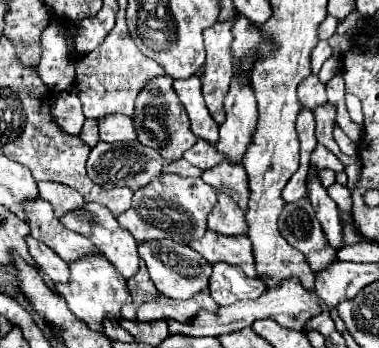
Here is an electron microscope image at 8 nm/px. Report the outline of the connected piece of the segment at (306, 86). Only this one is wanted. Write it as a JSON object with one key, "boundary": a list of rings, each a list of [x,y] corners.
{"boundary":[[[309,75],[307,79],[303,79],[301,85],[297,87],[297,95],[299,95],[303,107],[307,107],[307,109],[315,109],[315,107],[327,103],[325,85],[319,83],[317,75]]]}

